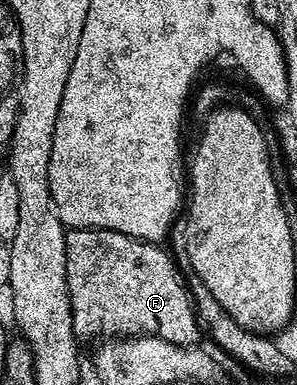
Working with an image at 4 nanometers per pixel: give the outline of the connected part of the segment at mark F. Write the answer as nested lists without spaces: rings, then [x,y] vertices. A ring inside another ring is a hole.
[[[91,227],[69,230],[66,234],[66,285],[72,310],[72,328],[77,338],[91,335],[120,337],[125,333],[152,335],[176,346],[190,347],[201,338],[202,328],[196,321],[196,308],[187,286],[176,269],[176,261],[163,246],[145,243],[117,231],[102,231]]]

